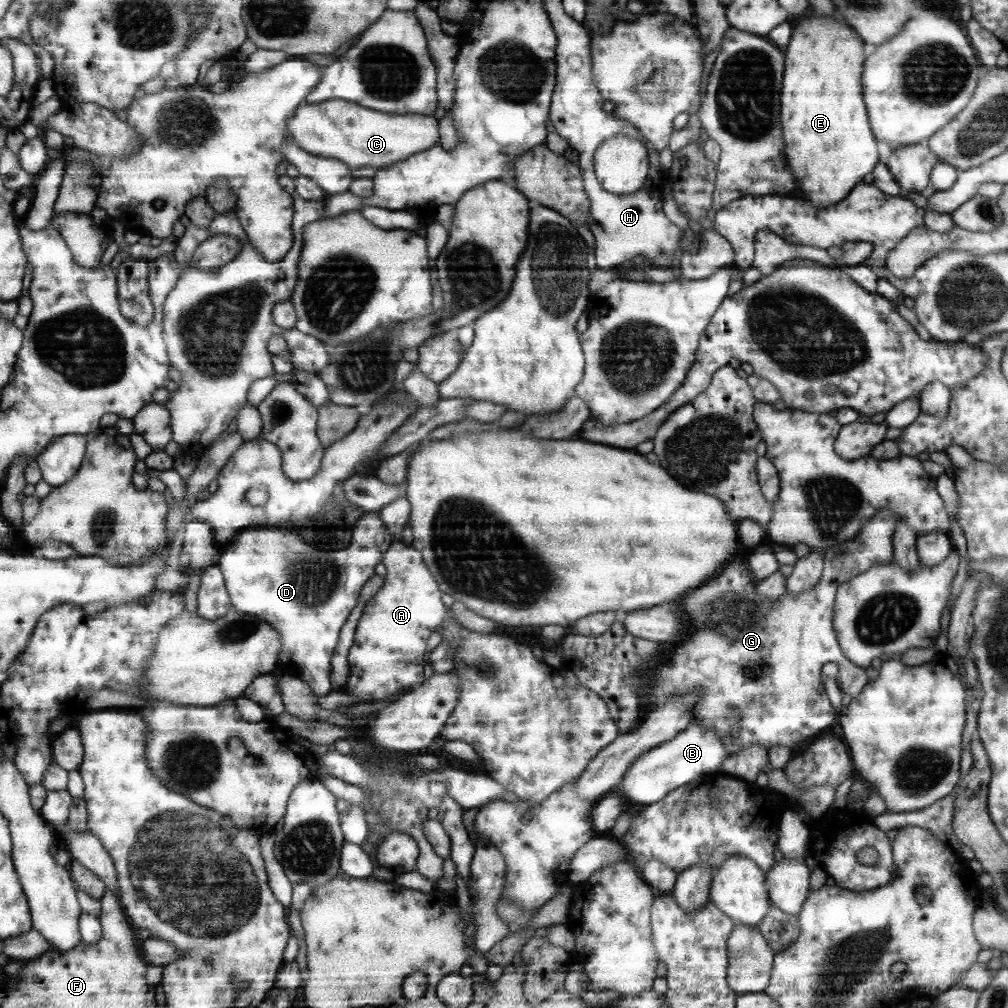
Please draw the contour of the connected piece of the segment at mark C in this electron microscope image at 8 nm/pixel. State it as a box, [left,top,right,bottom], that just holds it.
[285,99,440,169]

